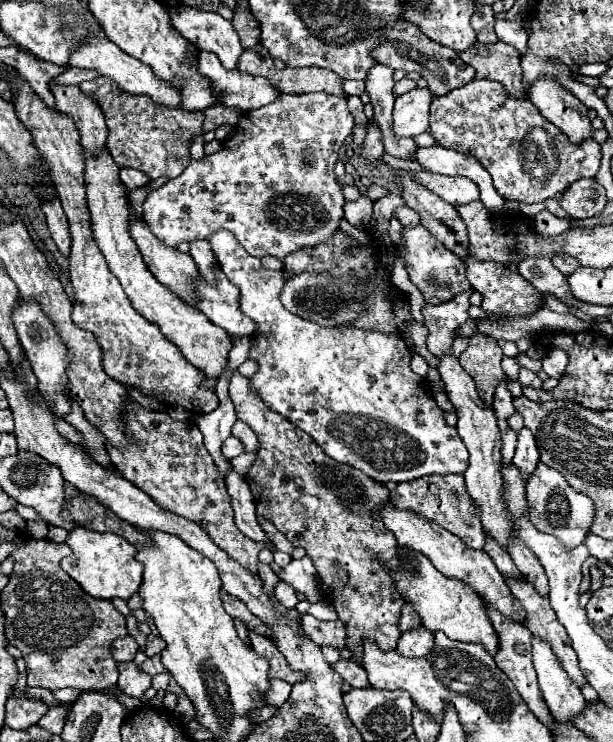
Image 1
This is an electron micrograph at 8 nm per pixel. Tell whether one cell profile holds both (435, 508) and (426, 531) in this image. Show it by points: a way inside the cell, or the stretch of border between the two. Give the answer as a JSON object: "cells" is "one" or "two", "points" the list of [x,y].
{"cells":"two","points":[[405,510],[416,512],[416,514],[423,516],[426,520],[435,522],[455,535]]}

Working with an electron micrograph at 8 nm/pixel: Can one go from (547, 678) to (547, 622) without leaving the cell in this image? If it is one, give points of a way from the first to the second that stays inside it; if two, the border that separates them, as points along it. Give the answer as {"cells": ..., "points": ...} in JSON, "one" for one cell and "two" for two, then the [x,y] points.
{"cells":"two","points":[[533,635],[544,638],[544,640],[550,643],[552,650],[560,659],[564,670],[581,687]]}

